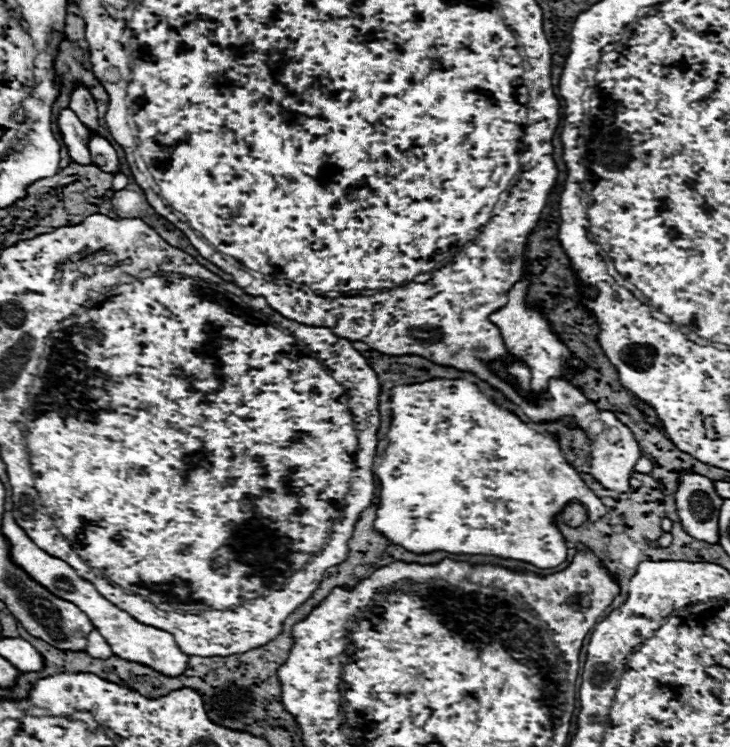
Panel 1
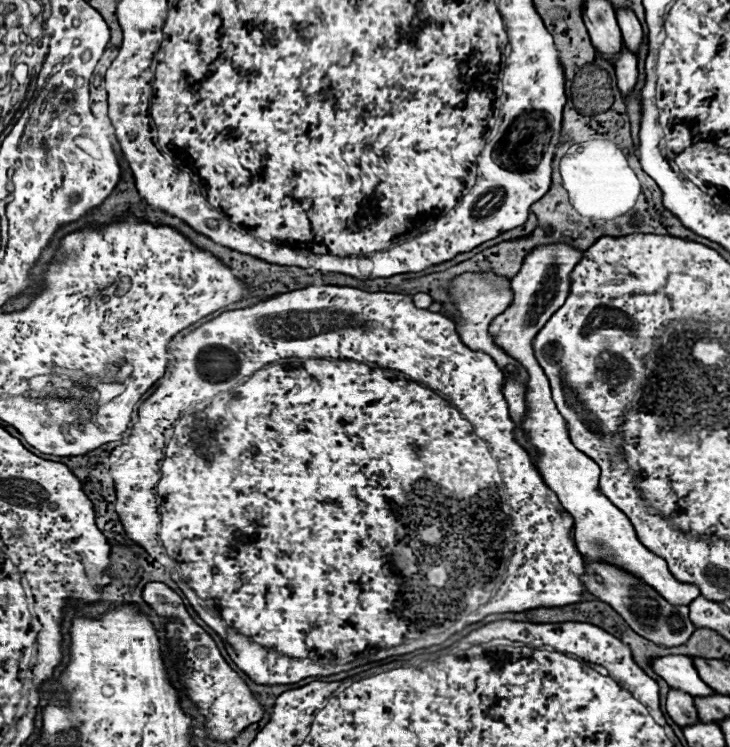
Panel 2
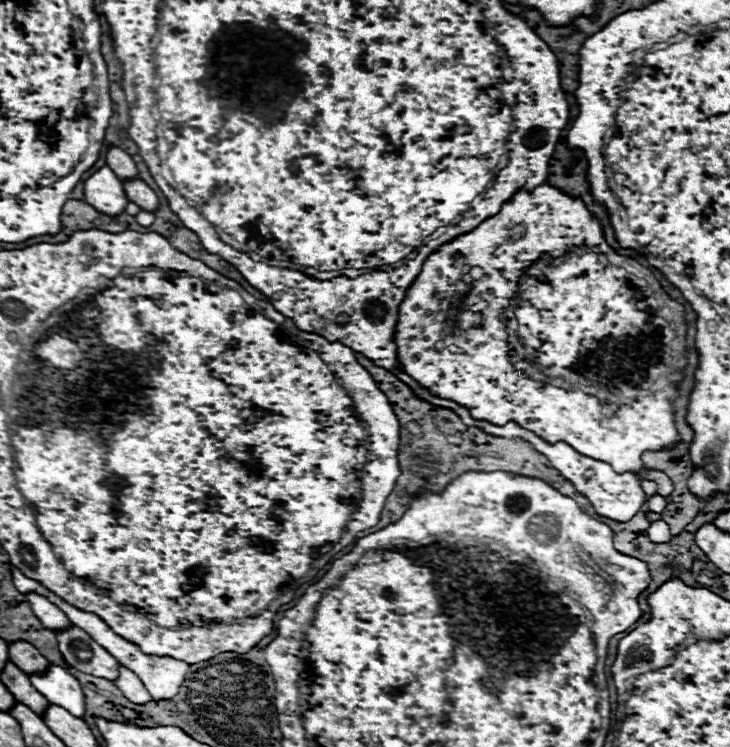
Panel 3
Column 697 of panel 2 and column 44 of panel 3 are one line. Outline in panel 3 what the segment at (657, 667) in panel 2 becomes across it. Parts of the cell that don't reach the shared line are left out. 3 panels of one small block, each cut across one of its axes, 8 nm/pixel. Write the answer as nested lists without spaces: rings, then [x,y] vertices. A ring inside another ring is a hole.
[[[50,664],[44,674],[30,674],[28,676],[32,686],[50,702],[66,708],[72,716],[84,716],[84,694],[78,680],[68,674],[64,668]]]

